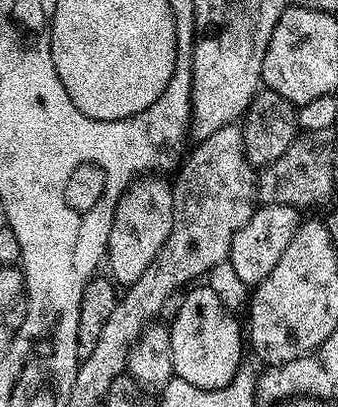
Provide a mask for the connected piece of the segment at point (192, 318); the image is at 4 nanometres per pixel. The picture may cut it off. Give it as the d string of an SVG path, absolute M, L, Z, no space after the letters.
M187 295L180 313L176 315L174 321L169 322L170 342L172 343L172 367L174 376L184 379L184 383L192 383L192 387L201 389L219 389L232 381L243 368L242 345L244 349L244 329L238 326L238 321L231 310L220 303L220 299L213 296L193 297Z

